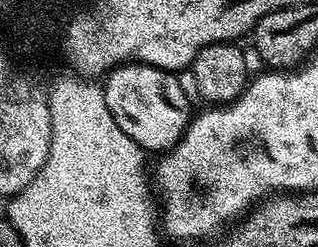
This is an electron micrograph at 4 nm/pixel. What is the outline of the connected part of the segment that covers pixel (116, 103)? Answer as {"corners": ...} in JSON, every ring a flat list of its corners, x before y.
{"corners":[[145,62,121,64,103,79,102,89,106,108,118,120,118,128,140,145,141,150,167,152,184,135,190,121,190,100,173,71,147,66]]}

